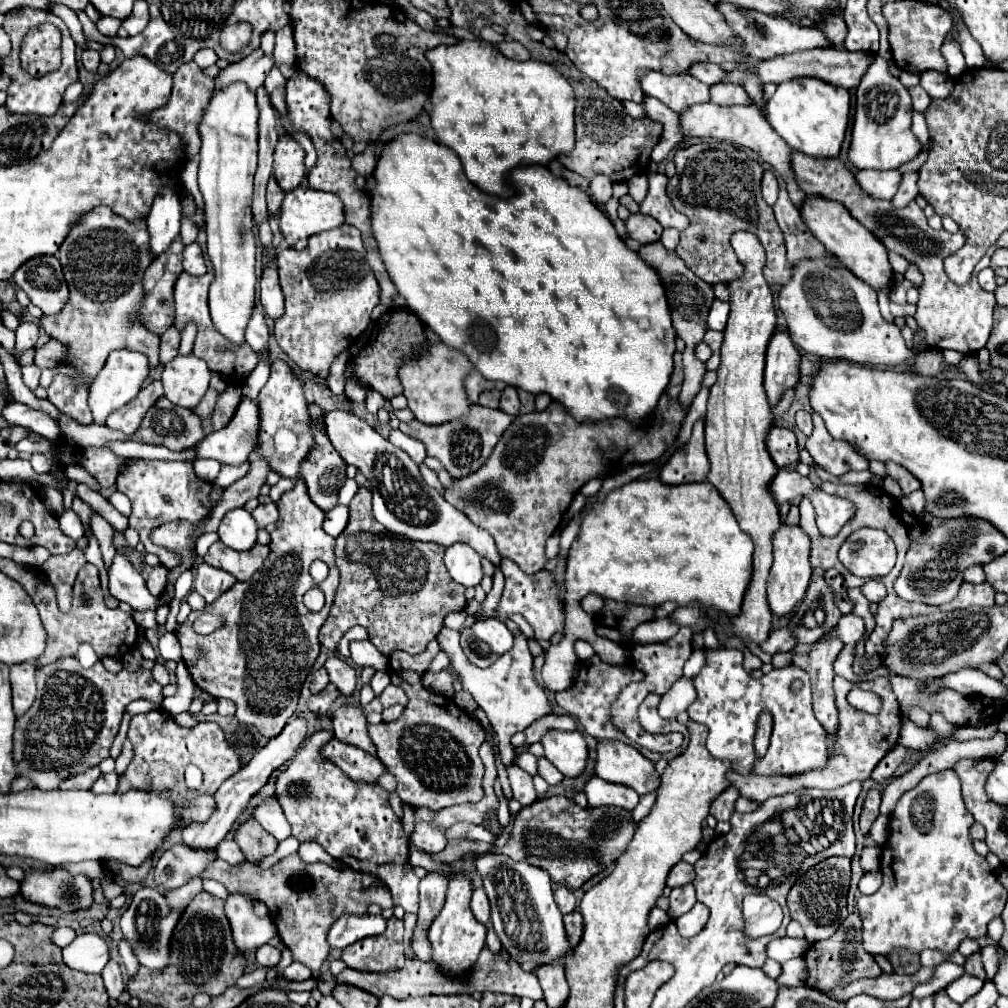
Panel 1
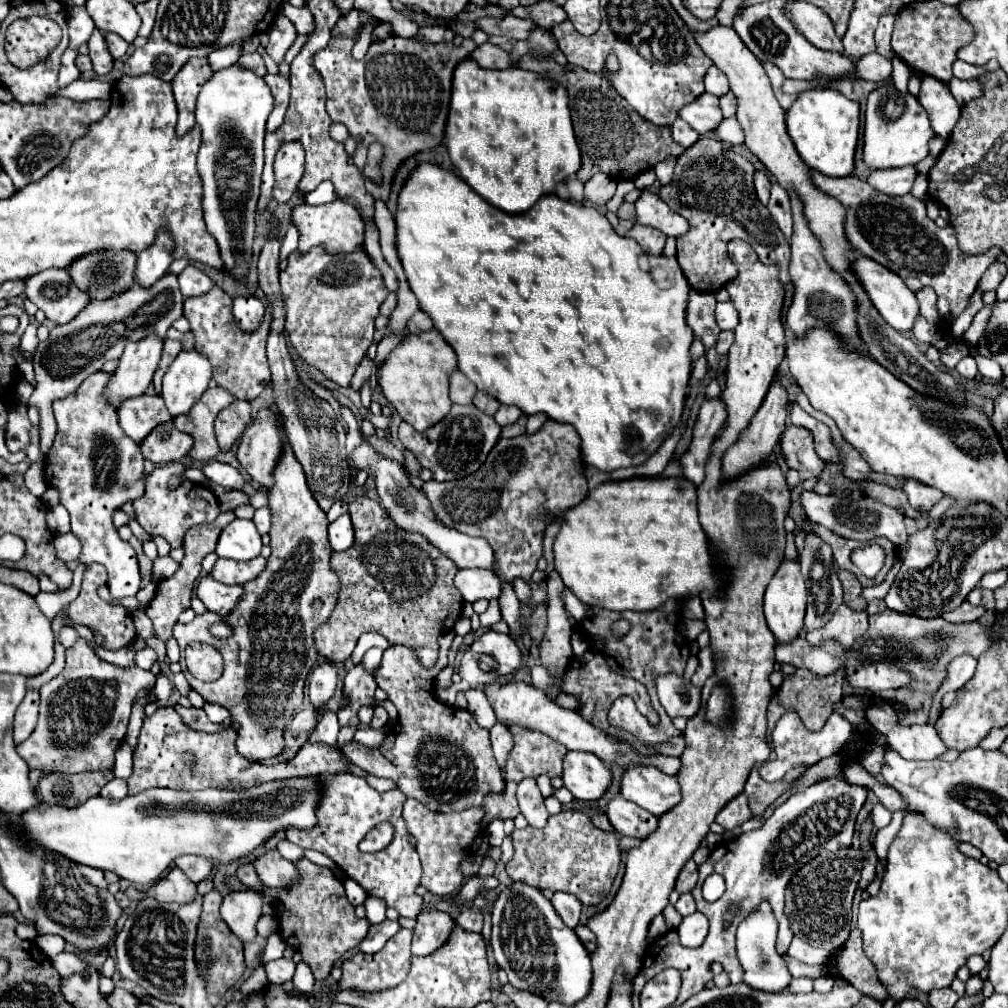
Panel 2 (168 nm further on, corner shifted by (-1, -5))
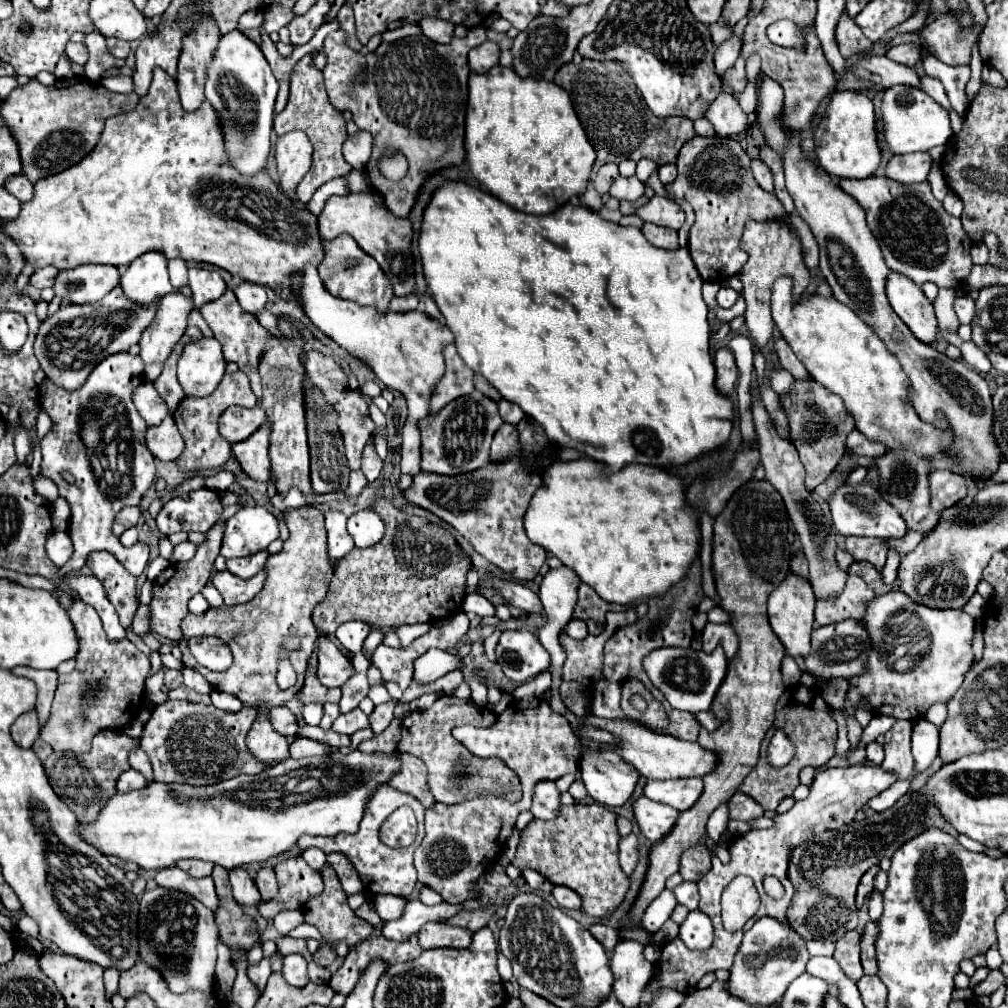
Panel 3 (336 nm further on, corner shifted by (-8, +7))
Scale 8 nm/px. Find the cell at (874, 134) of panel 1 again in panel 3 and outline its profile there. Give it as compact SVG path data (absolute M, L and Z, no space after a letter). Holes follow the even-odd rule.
M896 85L886 89L880 103L880 119L882 119L884 141L894 155L930 151L932 147L946 145L948 139L952 137L948 111L918 87Z

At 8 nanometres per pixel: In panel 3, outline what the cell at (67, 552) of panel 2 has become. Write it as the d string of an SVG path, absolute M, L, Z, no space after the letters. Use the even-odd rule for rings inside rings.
M54 531L50 535L50 539L46 543L46 553L58 567L62 567L70 559L72 551L74 551L74 545L70 543L70 535L66 535L62 531Z

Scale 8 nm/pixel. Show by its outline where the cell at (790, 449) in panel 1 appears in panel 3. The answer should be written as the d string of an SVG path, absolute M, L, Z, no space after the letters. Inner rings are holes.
M796 381L792 395L782 397L782 403L788 413L792 443L798 449L800 459L804 461L806 467L806 487L812 491L816 485L824 483L824 479L834 471L834 467L846 453L844 443L846 443L846 435L854 429L854 419L848 415L842 399L820 387L816 381L810 383ZM812 397L822 397L822 407L812 403Z

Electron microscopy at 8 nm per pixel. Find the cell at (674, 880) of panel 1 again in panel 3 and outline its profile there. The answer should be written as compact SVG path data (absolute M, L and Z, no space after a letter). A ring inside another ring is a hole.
M694 845L680 859L680 875L684 881L698 881L710 871L710 849L706 845Z

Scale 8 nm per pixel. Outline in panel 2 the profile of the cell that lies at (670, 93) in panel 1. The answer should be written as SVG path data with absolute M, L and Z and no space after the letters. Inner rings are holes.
M703 93L699 99L685 105L679 111L679 117L683 121L687 121L699 135L715 131L715 127L719 127L719 123L723 121L723 115L719 109L719 99L711 93Z

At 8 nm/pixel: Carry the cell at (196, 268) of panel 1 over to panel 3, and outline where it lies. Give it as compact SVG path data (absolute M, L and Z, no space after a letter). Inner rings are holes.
M202 267L188 269L188 285L192 289L194 307L200 307L200 305L204 305L208 301L218 299L226 289L224 279L216 271L202 269Z

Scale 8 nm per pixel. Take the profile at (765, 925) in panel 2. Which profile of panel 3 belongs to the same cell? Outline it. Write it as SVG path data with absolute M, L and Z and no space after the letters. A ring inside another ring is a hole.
M760 917L754 923L754 927L744 933L742 945L734 959L734 967L730 969L730 981L728 981L730 991L732 995L738 995L750 1003L758 1003L758 1005L776 1003L784 995L788 985L806 971L808 957L810 955L798 933L782 927L776 919ZM780 947L782 953L776 953L776 949Z

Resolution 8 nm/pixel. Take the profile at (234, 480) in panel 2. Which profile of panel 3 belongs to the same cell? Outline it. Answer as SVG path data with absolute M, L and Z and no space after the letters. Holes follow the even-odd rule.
M220 469L216 475L208 477L208 481L206 481L206 487L210 487L210 489L214 489L214 491L222 493L222 491L226 491L226 489L228 489L232 483L234 483L234 475L232 475L232 471Z

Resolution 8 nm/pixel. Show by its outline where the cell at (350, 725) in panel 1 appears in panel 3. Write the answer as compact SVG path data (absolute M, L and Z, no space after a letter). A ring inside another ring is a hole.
M398 753L398 755L400 755L400 771L390 779L390 787L414 795L424 807L432 807L436 799L430 795L426 787L426 765L414 755L408 753Z

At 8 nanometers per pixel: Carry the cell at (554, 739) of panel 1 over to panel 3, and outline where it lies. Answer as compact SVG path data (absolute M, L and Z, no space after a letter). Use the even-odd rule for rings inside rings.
M586 751L580 759L580 777L590 797L606 805L622 805L634 791L638 771L610 751Z

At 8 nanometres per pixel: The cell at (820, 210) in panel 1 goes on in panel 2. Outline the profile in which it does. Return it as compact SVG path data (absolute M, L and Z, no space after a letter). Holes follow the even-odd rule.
M859 255L859 259L855 261L853 269L855 269L853 273L857 275L857 279L859 279L861 285L865 287L869 299L873 301L873 305L875 305L877 311L881 313L881 317L883 317L893 329L897 329L897 331L901 331L901 333L911 331L915 319L919 317L919 303L917 303L915 293L905 285L905 281L903 281L899 275L887 271L885 267L881 267L879 263L875 263L873 259L863 257L863 255Z

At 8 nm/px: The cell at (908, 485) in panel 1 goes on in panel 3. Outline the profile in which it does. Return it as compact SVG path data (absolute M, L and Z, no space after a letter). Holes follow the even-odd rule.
M932 471L928 475L928 483L930 483L930 507L934 511L942 511L946 507L952 507L954 503L958 503L966 493L966 483L964 483L964 475L954 473L954 471Z

